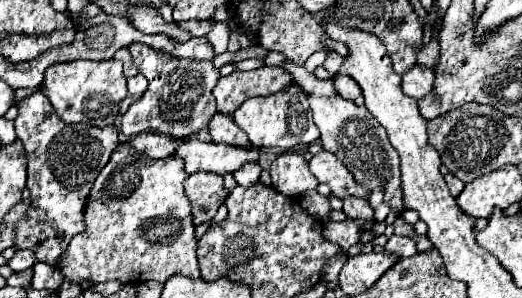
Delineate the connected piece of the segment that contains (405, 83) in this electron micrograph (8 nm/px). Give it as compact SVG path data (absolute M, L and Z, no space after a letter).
M415 65L415 67L411 67L411 71L401 75L403 93L413 99L423 99L425 95L429 95L433 91L433 79L435 79L433 69Z

